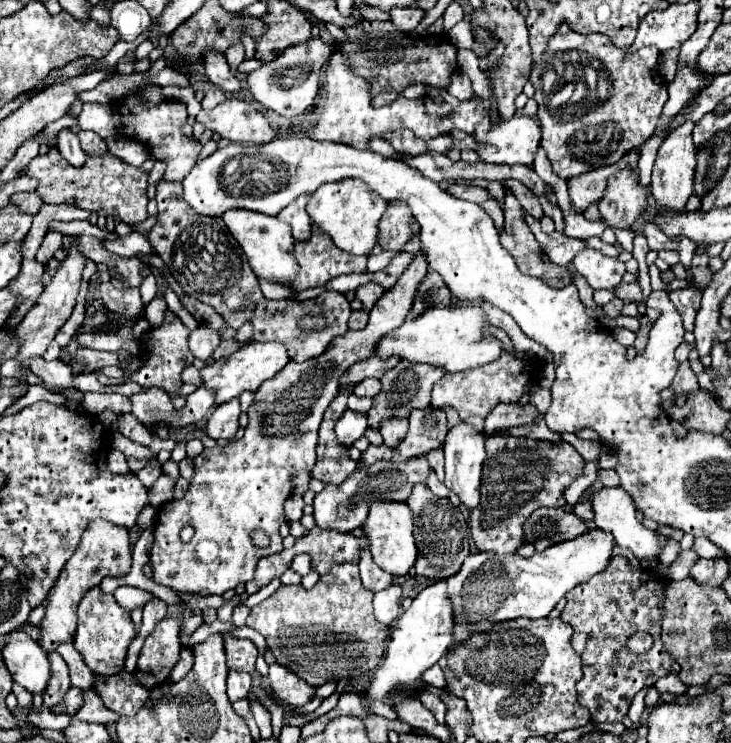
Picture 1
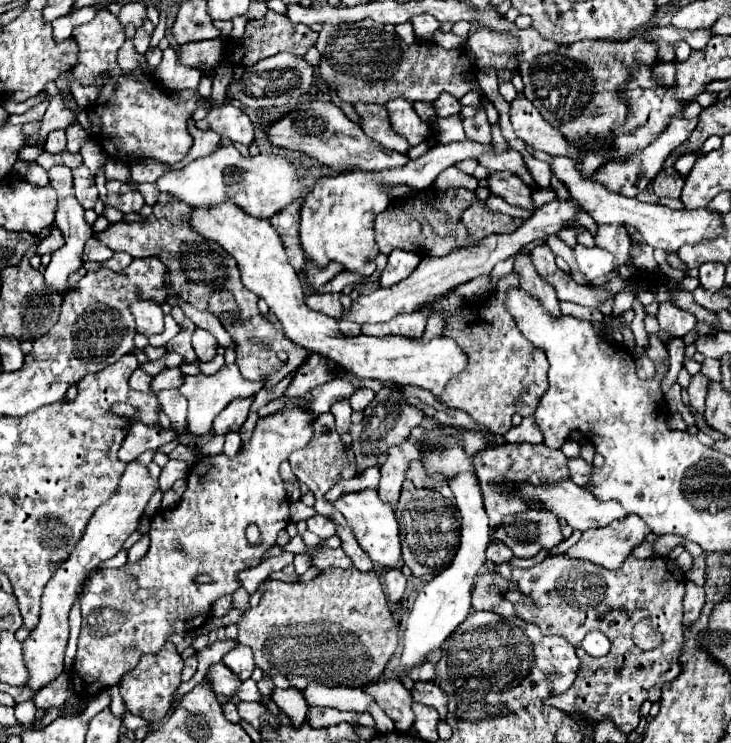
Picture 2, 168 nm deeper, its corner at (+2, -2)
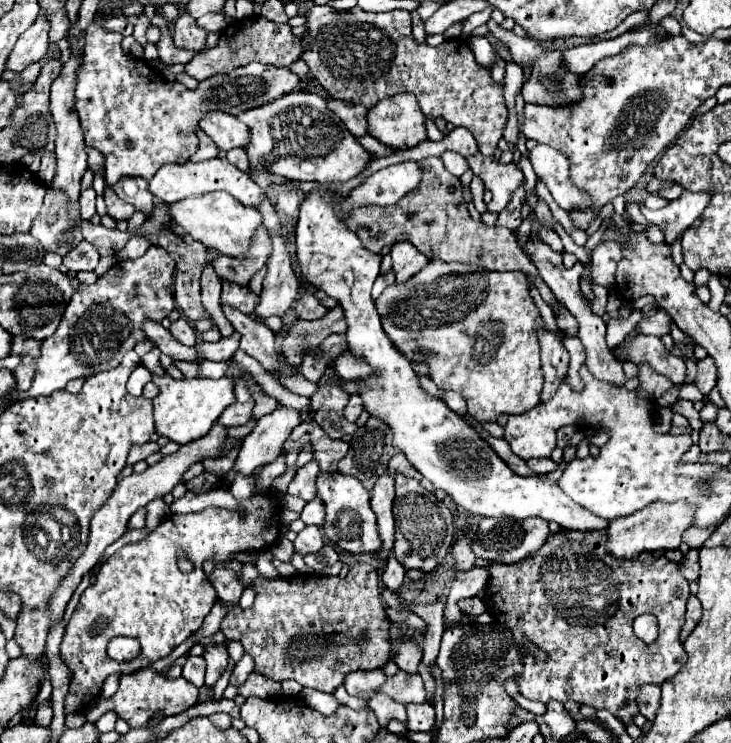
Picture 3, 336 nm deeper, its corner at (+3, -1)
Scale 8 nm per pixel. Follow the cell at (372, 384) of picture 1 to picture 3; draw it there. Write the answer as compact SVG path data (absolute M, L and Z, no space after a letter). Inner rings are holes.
M350 395L350 401L348 401L348 405L344 407L344 417L346 417L348 421L356 423L356 419L360 417L362 411L364 411L364 407L362 407L362 403L360 403L360 397L358 397L358 395Z

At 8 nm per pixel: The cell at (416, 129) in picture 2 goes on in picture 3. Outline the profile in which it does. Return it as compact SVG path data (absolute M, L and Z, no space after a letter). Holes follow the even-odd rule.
M400 93L376 103L368 113L368 135L394 149L410 149L428 139L424 113L412 93Z

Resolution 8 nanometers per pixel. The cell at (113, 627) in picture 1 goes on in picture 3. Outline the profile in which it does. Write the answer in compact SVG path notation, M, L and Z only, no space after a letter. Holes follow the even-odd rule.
M256 493L240 505L246 509L246 517L220 507L208 507L190 515L170 515L142 541L124 545L100 567L96 575L98 583L82 593L60 647L60 659L72 673L64 713L88 709L100 697L102 683L110 673L132 673L150 667L200 629L204 617L218 599L210 581L204 579L202 563L206 559L226 561L232 559L234 553L260 551L276 541L280 533L280 509L276 499ZM178 549L190 557L194 571L180 571ZM118 635L136 637L140 641L136 659L118 663L106 655L108 641Z

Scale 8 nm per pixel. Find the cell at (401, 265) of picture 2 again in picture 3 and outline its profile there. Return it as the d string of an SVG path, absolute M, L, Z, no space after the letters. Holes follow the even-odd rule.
M410 241L396 243L390 251L392 255L392 269L396 273L396 283L404 283L410 277L414 277L418 271L422 271L424 265L428 265L426 255L422 255Z

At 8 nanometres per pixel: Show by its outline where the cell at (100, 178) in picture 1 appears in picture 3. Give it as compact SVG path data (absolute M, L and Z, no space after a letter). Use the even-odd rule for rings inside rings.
M110 189L104 191L104 201L106 201L106 207L108 207L108 215L110 215L112 219L116 219L116 221L126 221L126 219L130 219L132 213L134 213L134 207L132 207L130 203L122 201L122 199L120 199L114 191L110 191Z

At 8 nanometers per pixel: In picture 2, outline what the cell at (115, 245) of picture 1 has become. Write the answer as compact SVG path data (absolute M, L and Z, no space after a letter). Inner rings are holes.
M95 236L87 240L85 250L83 250L83 260L95 260L95 262L105 262L113 256L113 250L109 250L105 244L101 244Z

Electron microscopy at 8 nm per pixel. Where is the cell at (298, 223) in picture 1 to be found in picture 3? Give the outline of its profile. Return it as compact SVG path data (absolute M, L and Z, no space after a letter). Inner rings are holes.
M262 197L262 203L260 203L256 209L262 213L262 223L270 229L270 233L272 233L272 245L274 245L274 251L272 251L268 263L266 263L266 265L268 265L268 273L266 273L266 277L264 277L264 289L262 289L262 295L260 295L260 303L258 303L258 307L254 309L254 313L252 313L252 315L256 315L260 321L264 321L264 319L268 319L268 317L272 317L272 315L276 315L276 317L284 317L284 315L286 315L286 311L292 307L292 303L294 303L294 299L296 299L296 295L298 295L300 283L298 283L298 279L296 279L296 275L294 275L294 271L292 271L290 255L288 255L286 245L284 245L284 239L282 239L282 235L280 235L278 215L276 215L272 203L270 203L266 197Z

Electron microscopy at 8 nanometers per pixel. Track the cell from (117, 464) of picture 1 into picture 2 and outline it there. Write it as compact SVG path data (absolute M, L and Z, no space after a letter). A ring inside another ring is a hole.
M135 422L119 448L119 460L131 462L145 451L157 450L161 444L171 442L175 438L177 438L177 430L173 428L163 428L161 424L149 427L142 422Z

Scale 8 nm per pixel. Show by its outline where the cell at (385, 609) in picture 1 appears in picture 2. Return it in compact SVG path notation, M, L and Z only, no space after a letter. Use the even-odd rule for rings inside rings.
M393 568L385 574L385 582L387 582L387 598L389 598L389 606L397 604L403 598L405 592L405 576L401 574L401 570Z

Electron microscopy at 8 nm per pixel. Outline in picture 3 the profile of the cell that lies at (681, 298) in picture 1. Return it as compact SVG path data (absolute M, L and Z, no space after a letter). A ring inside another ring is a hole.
M658 311L652 317L642 317L636 323L636 331L642 335L656 335L662 337L666 333L670 333L670 317L666 311Z

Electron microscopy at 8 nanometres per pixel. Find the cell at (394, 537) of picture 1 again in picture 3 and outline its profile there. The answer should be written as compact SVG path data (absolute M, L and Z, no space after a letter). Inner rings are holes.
M318 475L316 477L316 497L322 499L326 509L326 519L322 525L322 533L344 553L364 555L380 549L382 541L376 531L376 515L370 509L370 493L362 487L362 483L348 475Z

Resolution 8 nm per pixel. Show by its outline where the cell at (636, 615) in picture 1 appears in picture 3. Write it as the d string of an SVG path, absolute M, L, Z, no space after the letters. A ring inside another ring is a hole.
M606 529L602 531L556 531L550 533L550 539L546 539L546 543L542 545L542 551L538 551L538 555L530 555L530 559L512 563L512 565L498 565L498 563L490 563L486 567L488 571L488 583L484 589L484 603L488 607L488 611L498 619L498 623L514 633L514 639L528 639L530 643L534 643L540 651L544 651L548 657L546 659L534 659L534 655L522 655L522 675L518 675L516 685L520 689L520 693L526 699L532 701L542 701L548 703L550 699L556 699L560 703L566 703L568 699L580 703L580 705L590 705L594 709L606 709L612 715L616 715L620 721L624 723L632 723L632 715L638 713L638 705L636 705L636 693L638 687L642 683L658 683L662 685L666 679L674 677L686 663L686 651L678 639L680 635L680 627L684 623L684 611L686 611L686 599L690 595L688 591L688 581L680 575L678 565L666 557L654 557L652 553L644 551L642 555L638 555L638 559L614 559L614 555L610 555L610 551L606 551L606 547L602 547L602 543L606 543ZM642 613L652 613L658 619L658 637L656 643L646 645L644 641L640 641L634 631L632 631L632 621L634 617L642 615Z

